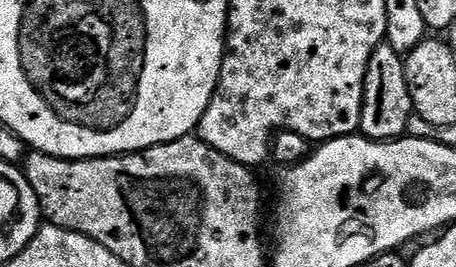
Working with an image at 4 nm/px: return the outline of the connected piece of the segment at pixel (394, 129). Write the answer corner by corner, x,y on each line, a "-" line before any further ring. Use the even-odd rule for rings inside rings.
385,42
370,56
370,64
366,64
366,80
362,92
362,116
359,133
375,142
395,142
405,137
408,125
414,115
410,88
406,84
404,71
405,55
399,54
389,42

